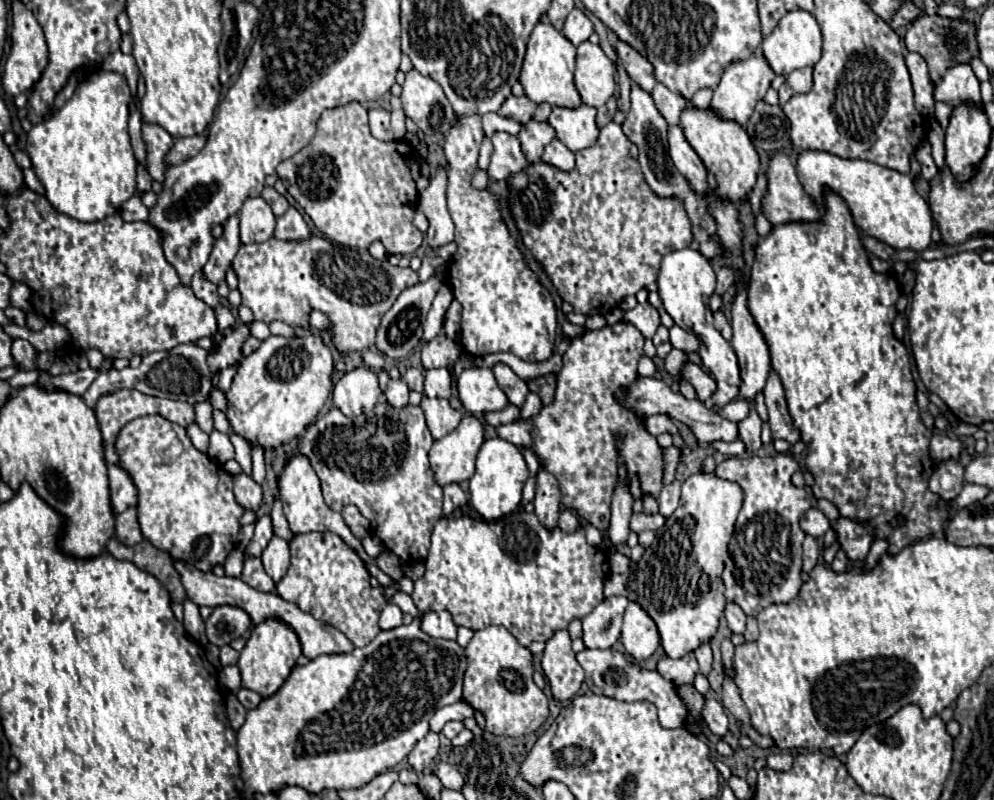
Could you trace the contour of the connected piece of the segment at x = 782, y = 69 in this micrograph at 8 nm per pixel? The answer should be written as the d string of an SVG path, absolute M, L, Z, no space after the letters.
M792 10L776 24L772 34L768 34L762 40L762 50L764 50L766 62L772 66L772 70L782 76L788 76L796 68L814 66L822 54L822 34L820 34L818 22L814 20L812 14L808 14L804 10Z

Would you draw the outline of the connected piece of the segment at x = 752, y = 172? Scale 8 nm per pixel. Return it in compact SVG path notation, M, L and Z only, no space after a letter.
M690 106L682 112L680 126L684 128L690 146L702 158L706 170L716 176L716 194L728 202L740 204L740 200L744 200L754 188L756 176L760 174L760 160L746 130L736 122L718 118L712 110L696 110Z

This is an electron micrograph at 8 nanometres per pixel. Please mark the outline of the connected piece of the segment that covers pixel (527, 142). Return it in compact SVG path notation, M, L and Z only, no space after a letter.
M532 118L532 122L526 122L522 126L516 138L520 138L520 146L528 162L540 162L544 146L554 138L554 130L546 122L536 122Z

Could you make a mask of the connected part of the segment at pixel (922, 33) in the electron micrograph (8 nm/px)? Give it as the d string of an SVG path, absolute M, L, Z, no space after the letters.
M938 14L934 16L920 16L916 22L910 24L906 36L904 36L906 48L910 52L918 52L930 70L930 80L938 84L944 76L944 72L960 62L970 64L974 58L978 58L978 42L976 42L976 26L970 24L968 20L952 20L952 18L942 18Z

